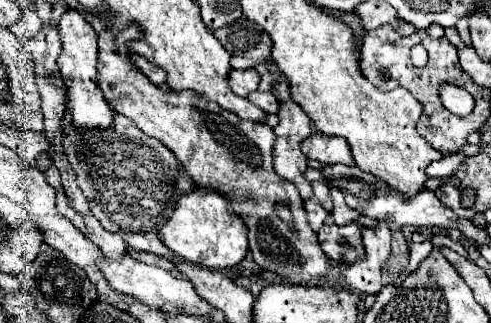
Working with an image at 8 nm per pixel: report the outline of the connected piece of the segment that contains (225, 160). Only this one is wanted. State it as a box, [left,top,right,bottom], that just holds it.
[97,25,333,285]

